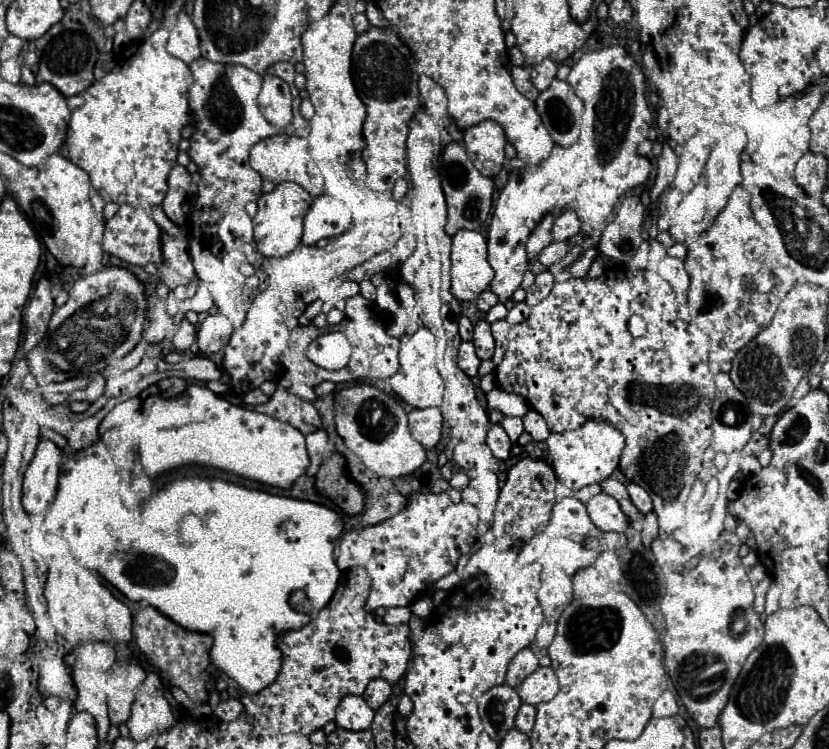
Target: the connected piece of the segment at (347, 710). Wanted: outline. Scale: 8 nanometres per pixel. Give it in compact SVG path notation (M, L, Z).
M346 695L336 711L336 723L344 729L354 729L354 731L370 729L372 719L374 711L360 695Z

